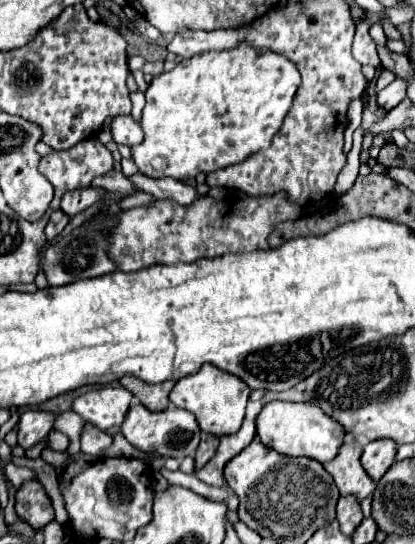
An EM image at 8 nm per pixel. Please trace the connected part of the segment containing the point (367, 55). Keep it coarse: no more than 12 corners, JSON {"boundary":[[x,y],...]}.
{"boundary":[[365,18],[357,20],[353,58],[377,66],[379,56]]}

